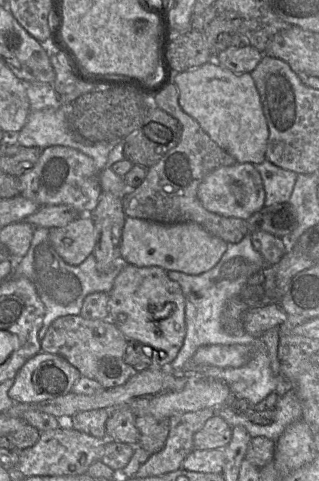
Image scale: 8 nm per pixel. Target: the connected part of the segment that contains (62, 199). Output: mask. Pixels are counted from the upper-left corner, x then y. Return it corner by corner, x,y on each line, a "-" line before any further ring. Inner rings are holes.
58,145
43,149
35,166
18,180
21,195
40,207
68,205
80,215
87,215
96,208
102,192
99,174
100,170
91,157
77,149

